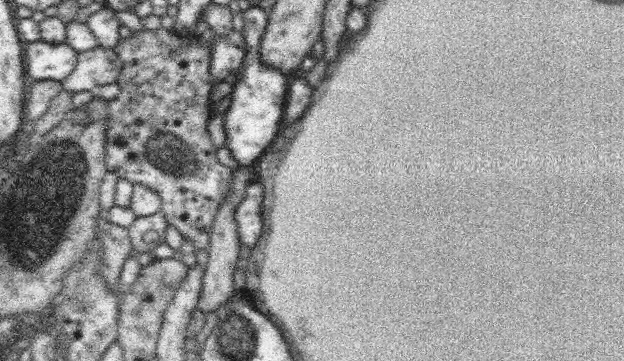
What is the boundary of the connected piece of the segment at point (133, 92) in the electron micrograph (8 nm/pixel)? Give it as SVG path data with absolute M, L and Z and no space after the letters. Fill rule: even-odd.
M163 27L156 30L144 29L134 32L130 38L121 38L112 49L123 64L117 76L120 93L107 101L107 170L115 172L119 178L125 178L132 184L143 184L155 190L160 195L161 210L166 220L192 243L195 250L209 248L211 228L217 210L227 196L227 188L234 171L217 159L217 148L207 129L213 106L211 92L218 82L209 73L212 49L213 44L210 41L201 41L196 32L176 33Z

